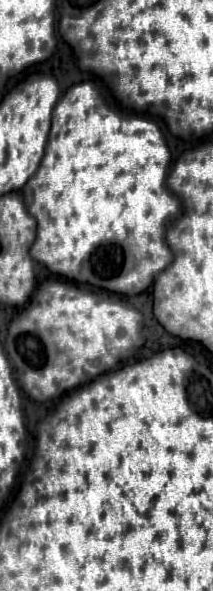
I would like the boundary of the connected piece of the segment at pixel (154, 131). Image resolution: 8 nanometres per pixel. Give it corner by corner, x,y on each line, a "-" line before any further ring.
82,82
82,84
76,84
76,86
68,88
66,94
62,96
62,100
58,100
58,104
52,112
52,130
50,130
50,136
48,136
44,158
42,158
36,173
22,188
27,210
38,222
38,232
36,232
36,240
30,248
30,256
36,262
42,262
44,266
48,266
50,272
60,274
60,276
64,276
68,280
74,280
74,282
80,282
80,284
90,284
90,286
98,286
98,288
118,292
118,294
128,294
128,296
144,292
148,286
153,284
155,276
172,262
172,252
170,252
170,248
164,240
164,232
166,232
168,222
172,222
180,214
180,204
166,190
168,164
170,164
170,152
168,152
168,146
164,142
164,136
162,136
160,128
154,122
150,122
146,118
138,118
138,116
128,118
128,116
122,116
120,112
112,110
100,98
100,94
98,94
98,90
94,88
92,82

